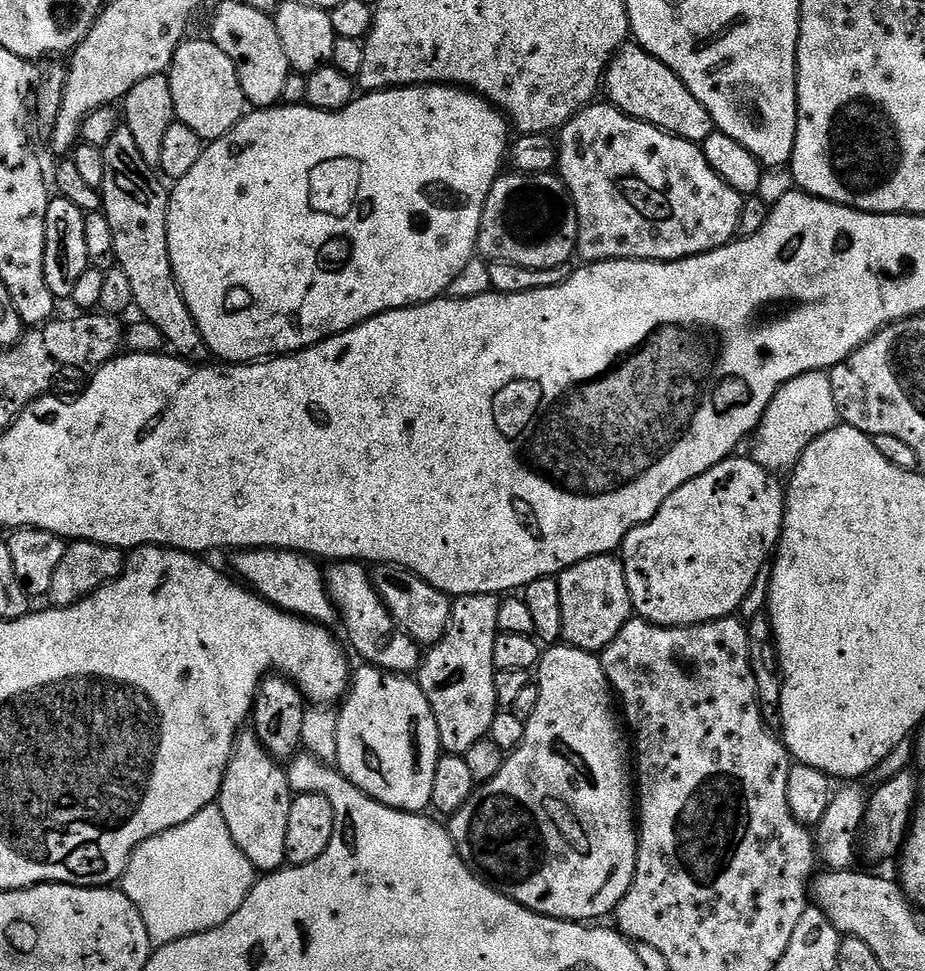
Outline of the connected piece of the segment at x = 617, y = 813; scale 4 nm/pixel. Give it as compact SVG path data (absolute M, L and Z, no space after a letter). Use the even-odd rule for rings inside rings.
M552 646L547 649L540 657L540 663L538 665L538 673L540 672L540 677L538 677L538 683L540 685L540 693L538 694L538 706L534 710L534 714L526 721L524 725L524 741L522 741L519 746L513 750L512 753L505 759L502 770L498 770L498 774L494 774L494 778L490 778L490 782L479 785L476 791L472 793L464 805L462 805L459 810L454 813L450 819L447 821L446 827L450 835L452 836L452 841L456 847L456 853L458 853L461 858L464 859L464 863L471 866L487 883L495 886L497 889L503 890L510 899L514 902L518 902L523 908L528 908L531 912L537 912L543 916L549 916L555 920L574 920L577 922L596 922L599 916L604 916L607 914L615 913L616 907L622 902L622 898L630 890L630 886L634 882L634 874L636 873L636 846L638 843L638 808L634 803L634 792L628 789L628 780L630 784L630 764L624 761L624 736L625 733L622 731L621 721L612 713L611 704L614 704L613 697L610 695L610 685L606 674L602 670L600 665L599 655L587 652L581 648L573 648L571 646Z

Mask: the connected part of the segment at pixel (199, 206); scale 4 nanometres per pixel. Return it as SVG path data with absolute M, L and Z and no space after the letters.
M421 84L414 88L385 88L382 92L360 94L353 99L351 104L347 104L345 108L337 112L323 112L304 104L284 104L283 106L249 111L225 136L219 136L218 139L211 141L205 147L198 162L194 162L190 174L175 181L168 198L168 241L170 242L170 262L174 270L174 278L180 283L180 293L182 298L186 298L186 306L190 306L190 314L194 314L194 322L198 322L198 330L202 330L202 338L208 343L209 353L221 361L233 364L259 362L265 358L275 358L300 352L304 348L312 348L320 341L326 340L330 336L337 336L339 332L349 332L351 328L357 328L362 322L366 322L383 312L399 308L412 308L416 304L428 304L431 300L441 299L447 293L450 282L454 282L454 278L458 278L458 274L462 274L466 262L470 262L477 255L482 210L494 182L499 180L502 175L500 167L506 164L510 147L508 132L510 133L510 125L503 112L499 112L483 96L478 96L466 88L457 88L451 84Z

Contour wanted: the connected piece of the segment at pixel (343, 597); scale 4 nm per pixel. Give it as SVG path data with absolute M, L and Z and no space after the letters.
M336 562L329 568L332 569L324 572L324 584L336 607L339 623L344 623L344 632L352 643L351 651L356 651L365 665L381 668L384 672L415 673L422 659L421 645L396 625L388 607L374 590L369 569L360 562Z

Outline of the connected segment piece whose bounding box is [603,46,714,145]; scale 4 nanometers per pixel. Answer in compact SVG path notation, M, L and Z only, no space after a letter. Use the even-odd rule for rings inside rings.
M625 46L617 52L604 77L603 87L606 89L607 99L615 107L635 120L670 133L681 136L692 144L703 145L704 140L714 131L710 114L690 94L688 87L671 72L665 64L639 46Z

